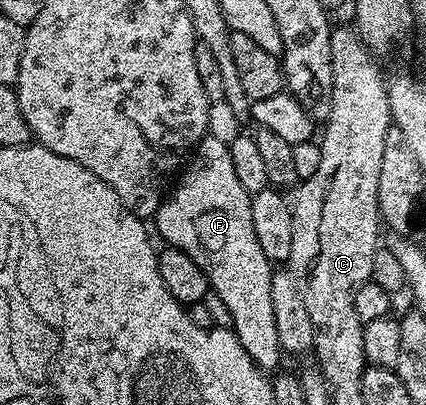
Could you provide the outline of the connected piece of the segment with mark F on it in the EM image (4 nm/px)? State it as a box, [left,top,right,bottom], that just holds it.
[153,135,281,373]

